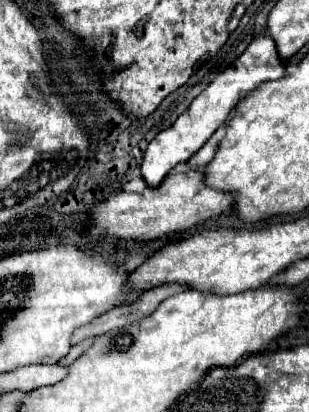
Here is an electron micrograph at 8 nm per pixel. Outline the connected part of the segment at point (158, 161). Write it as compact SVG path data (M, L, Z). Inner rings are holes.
M260 36L252 40L252 44L242 52L242 56L238 56L234 64L230 64L222 74L218 74L208 84L208 88L192 100L190 108L182 116L178 116L178 120L170 128L162 130L148 144L142 162L142 176L148 182L148 186L158 186L176 164L186 162L194 152L198 152L206 144L206 140L218 130L218 126L224 124L224 120L228 118L232 108L244 98L244 94L248 94L266 80L282 78L284 72L284 62L276 50L276 42L270 36Z

